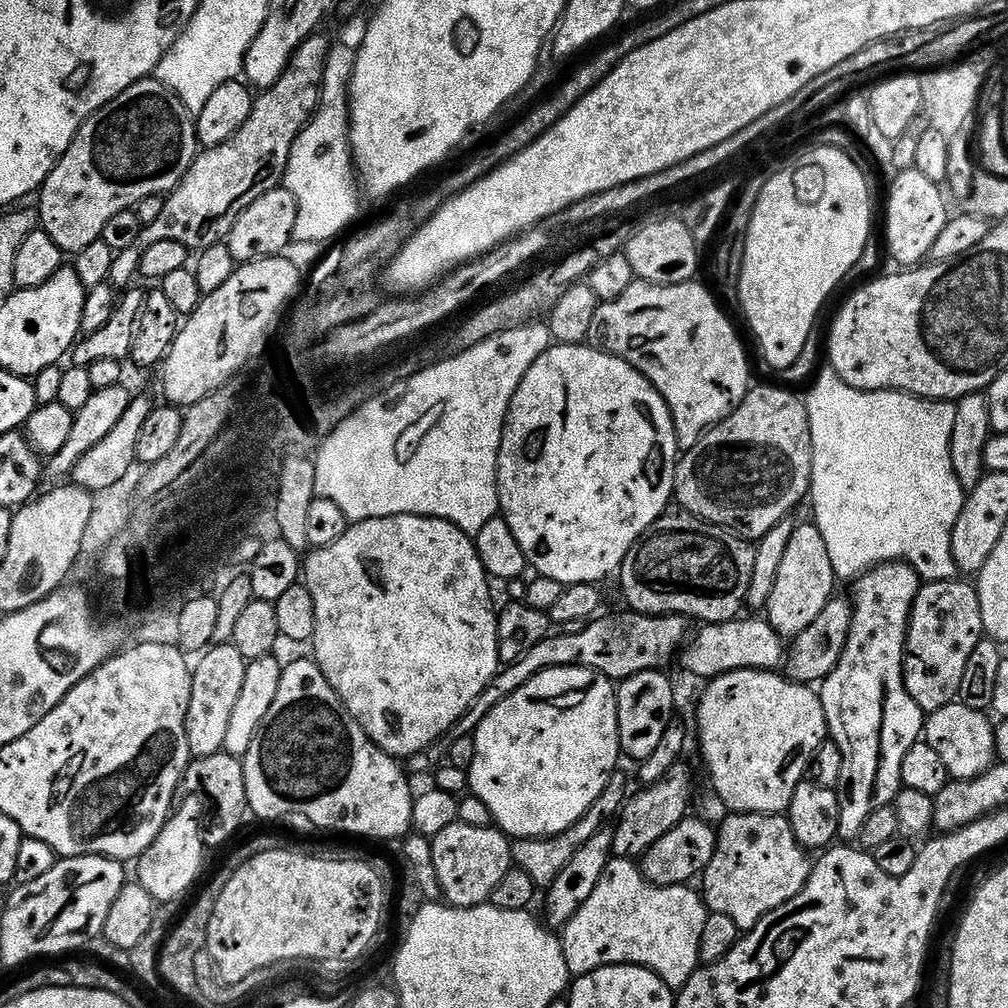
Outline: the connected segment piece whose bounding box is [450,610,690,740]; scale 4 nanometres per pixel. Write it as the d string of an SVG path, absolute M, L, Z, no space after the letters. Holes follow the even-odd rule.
M623 610L617 616L604 616L585 623L579 630L568 630L565 636L549 634L545 636L534 650L530 650L522 658L505 663L496 676L482 690L482 694L462 714L462 718L452 727L450 736L457 740L463 736L472 736L482 717L487 714L498 702L502 702L514 690L518 690L530 678L548 668L562 666L578 666L600 672L613 682L623 682L628 677L639 672L654 672L663 669L677 659L689 639L689 621L683 616L643 616L641 612ZM604 616L604 617L603 617ZM601 619L601 620L600 620ZM581 631L581 632L580 632Z

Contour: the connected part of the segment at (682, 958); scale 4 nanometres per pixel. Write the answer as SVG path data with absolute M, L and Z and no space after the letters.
M609 859L602 878L598 878L598 886L594 886L594 894L590 894L590 898L586 898L586 902L582 902L563 925L560 945L564 948L569 973L578 977L611 964L636 964L639 968L655 972L669 988L683 988L698 970L702 930L710 915L701 893L692 890L683 884L660 888L651 884L631 859Z

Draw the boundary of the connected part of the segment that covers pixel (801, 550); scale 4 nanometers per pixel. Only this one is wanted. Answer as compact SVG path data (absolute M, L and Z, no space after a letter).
M797 523L792 529L790 546L786 546L786 554L782 557L782 564L778 566L774 590L766 605L768 625L781 638L801 636L812 625L814 618L818 618L818 614L826 610L829 600L833 599L832 587L835 584L838 584L838 577L830 566L830 554L826 554L822 534L815 523Z

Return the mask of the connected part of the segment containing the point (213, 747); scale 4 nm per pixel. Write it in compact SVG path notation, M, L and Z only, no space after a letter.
M232 643L219 644L209 647L192 668L190 706L186 710L184 729L188 739L188 755L198 760L224 751L226 729L230 726L230 717L234 715L234 705L238 702L238 693L242 690L249 665L249 661Z

